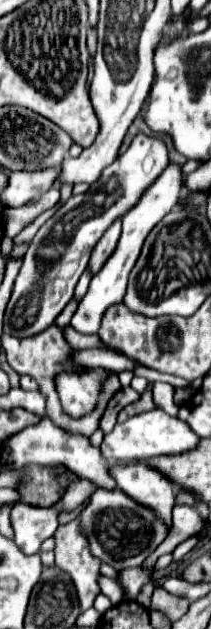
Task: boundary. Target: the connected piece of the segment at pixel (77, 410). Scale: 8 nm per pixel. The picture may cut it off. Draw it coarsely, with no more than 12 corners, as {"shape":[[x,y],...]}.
{"shape":[[107,368],[65,370],[55,378],[63,412],[91,414],[111,378]]}

